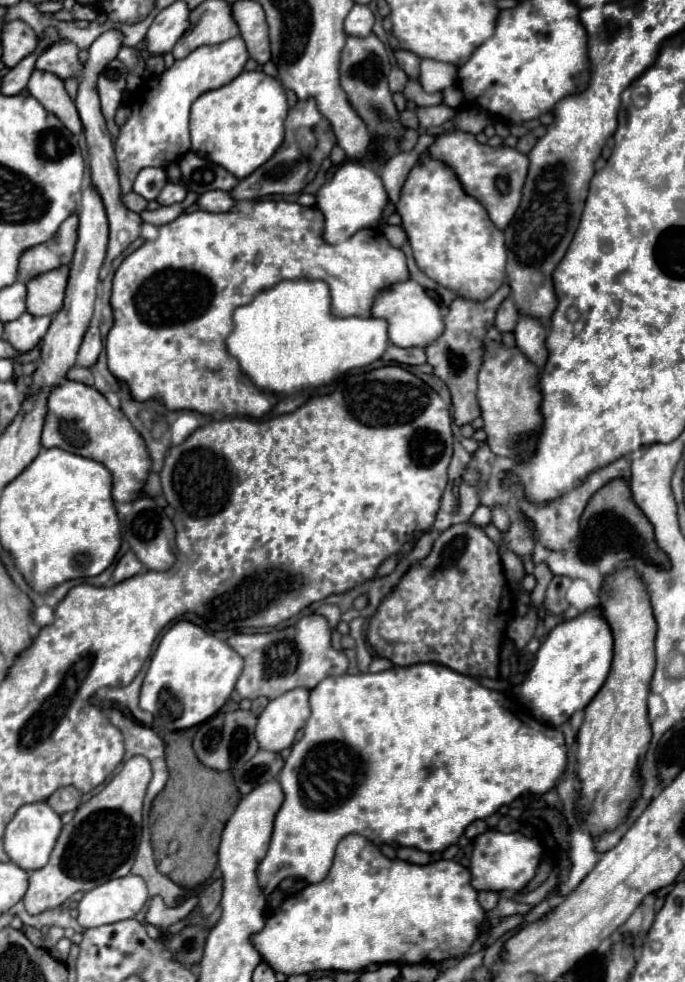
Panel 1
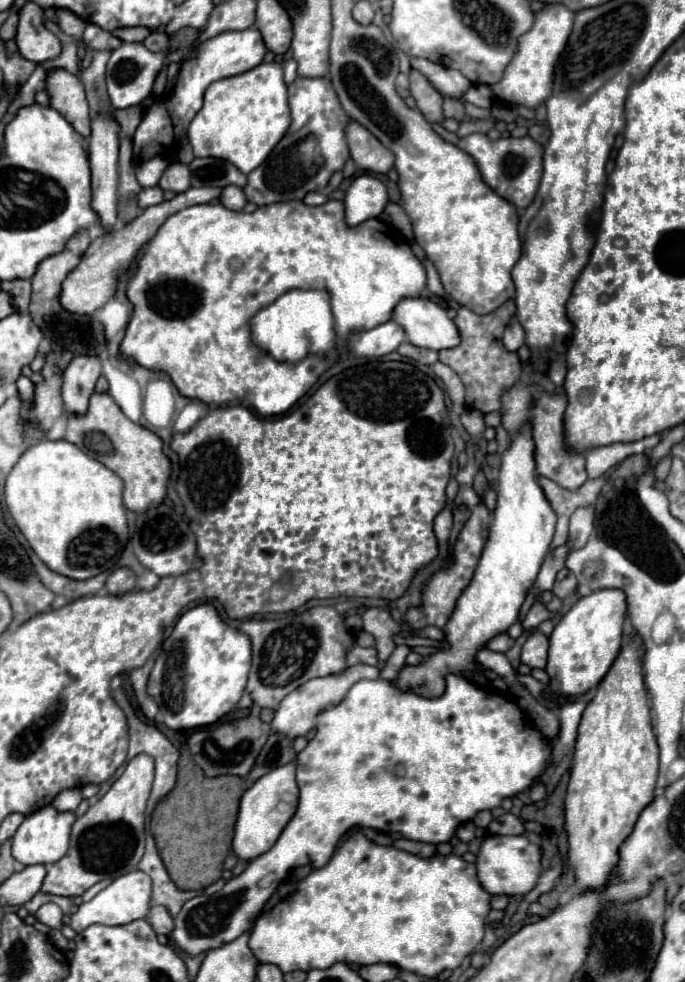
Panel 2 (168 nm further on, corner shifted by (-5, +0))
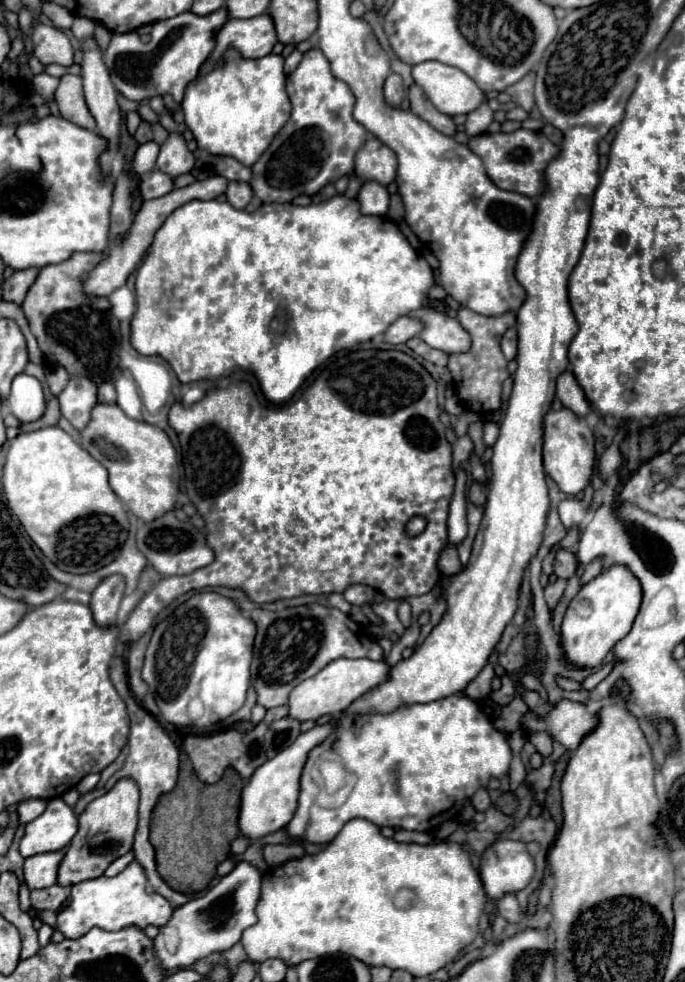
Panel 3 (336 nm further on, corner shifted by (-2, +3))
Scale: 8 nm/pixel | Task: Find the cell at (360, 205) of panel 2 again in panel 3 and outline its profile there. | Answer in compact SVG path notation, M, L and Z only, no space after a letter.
M365 181L359 189L357 201L361 205L361 213L365 215L387 215L389 193L377 181Z

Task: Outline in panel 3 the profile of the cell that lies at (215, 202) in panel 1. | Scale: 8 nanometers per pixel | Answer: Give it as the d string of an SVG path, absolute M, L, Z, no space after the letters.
M231 181L227 191L225 191L227 201L235 207L235 209L245 209L247 203L253 197L253 191L249 189L249 183L241 183L241 181Z

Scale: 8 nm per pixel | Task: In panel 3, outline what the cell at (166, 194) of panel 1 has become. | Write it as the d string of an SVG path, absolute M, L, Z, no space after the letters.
M171 133L169 139L161 145L161 153L157 159L157 169L167 173L171 179L189 173L193 167L193 153L187 149L185 139L177 133Z

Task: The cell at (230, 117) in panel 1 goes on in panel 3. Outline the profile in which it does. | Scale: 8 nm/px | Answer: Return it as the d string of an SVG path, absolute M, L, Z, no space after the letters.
M233 51L225 55L225 65L205 77L197 77L181 103L185 125L193 133L199 149L213 155L229 155L251 167L269 147L269 141L289 121L291 105L285 93L283 57L267 55L261 59L241 59Z

